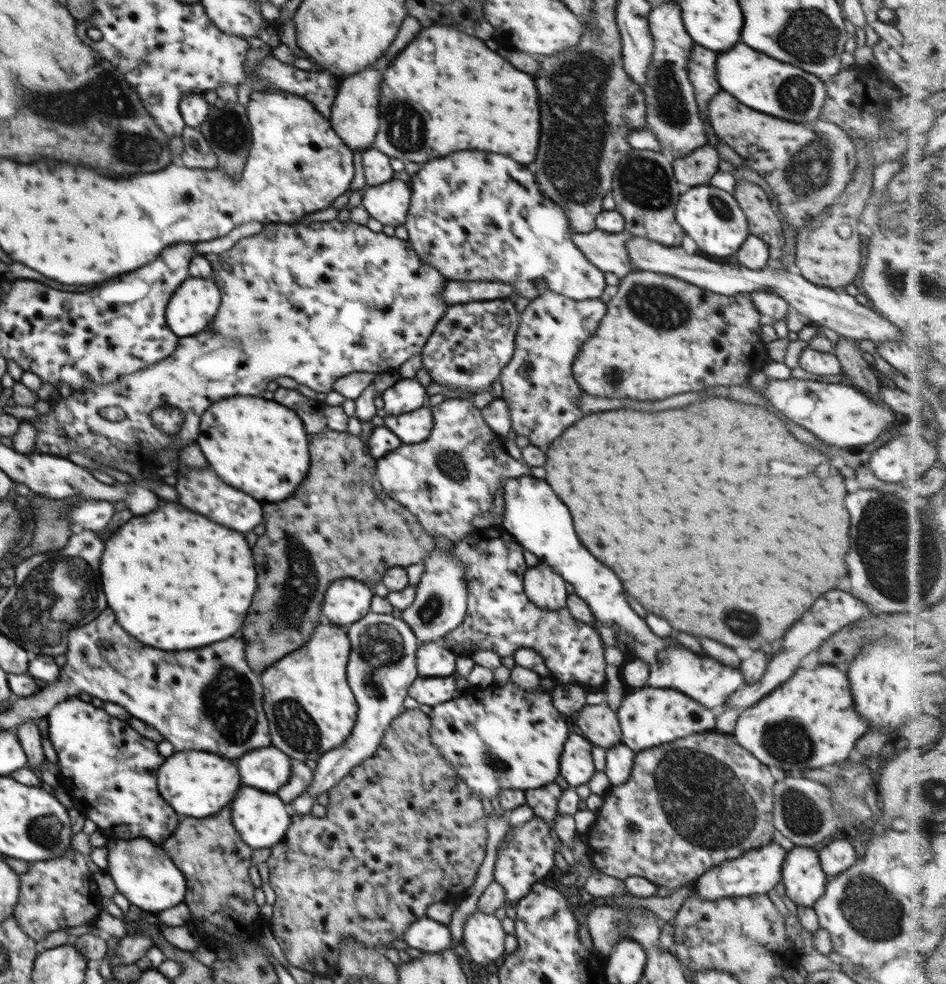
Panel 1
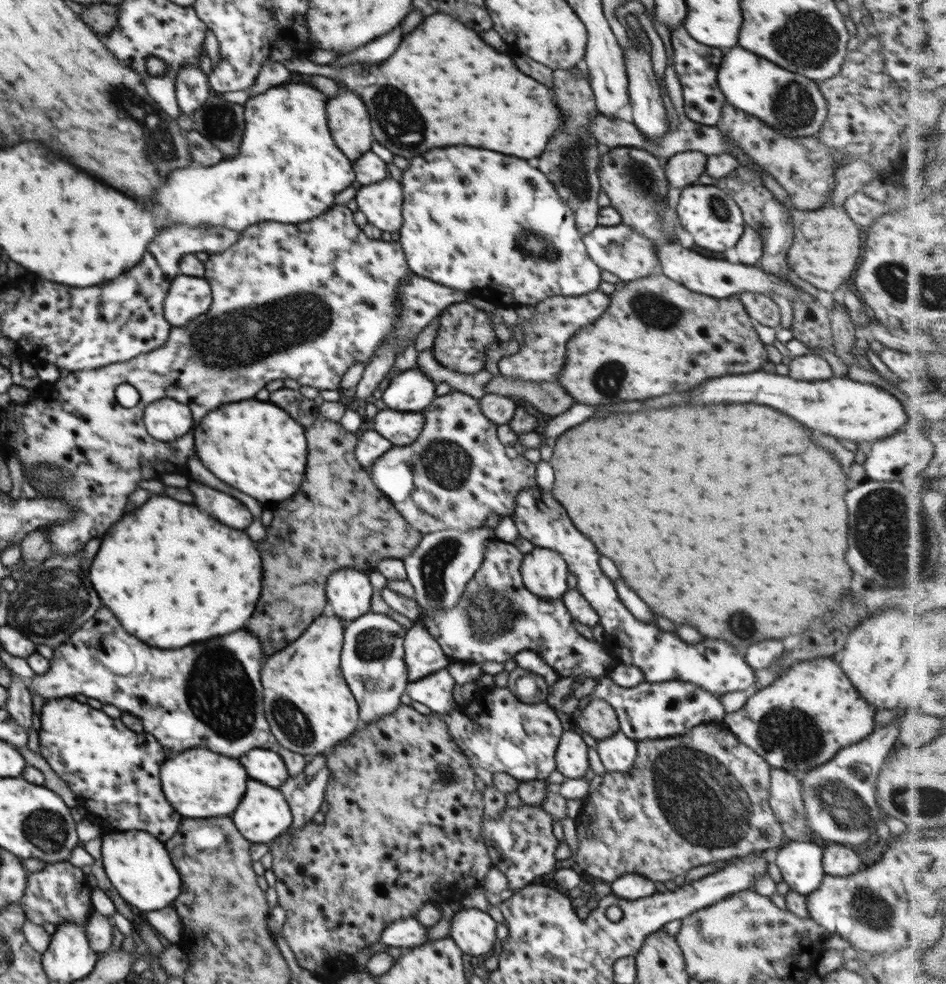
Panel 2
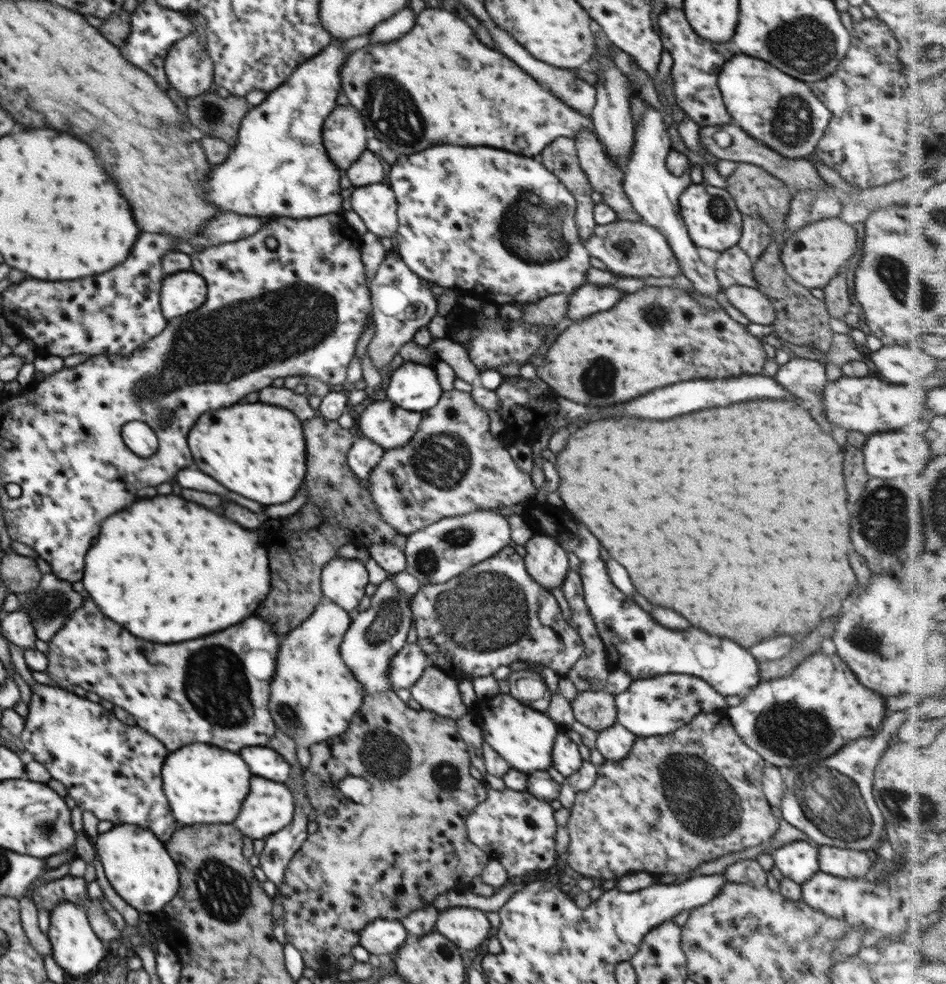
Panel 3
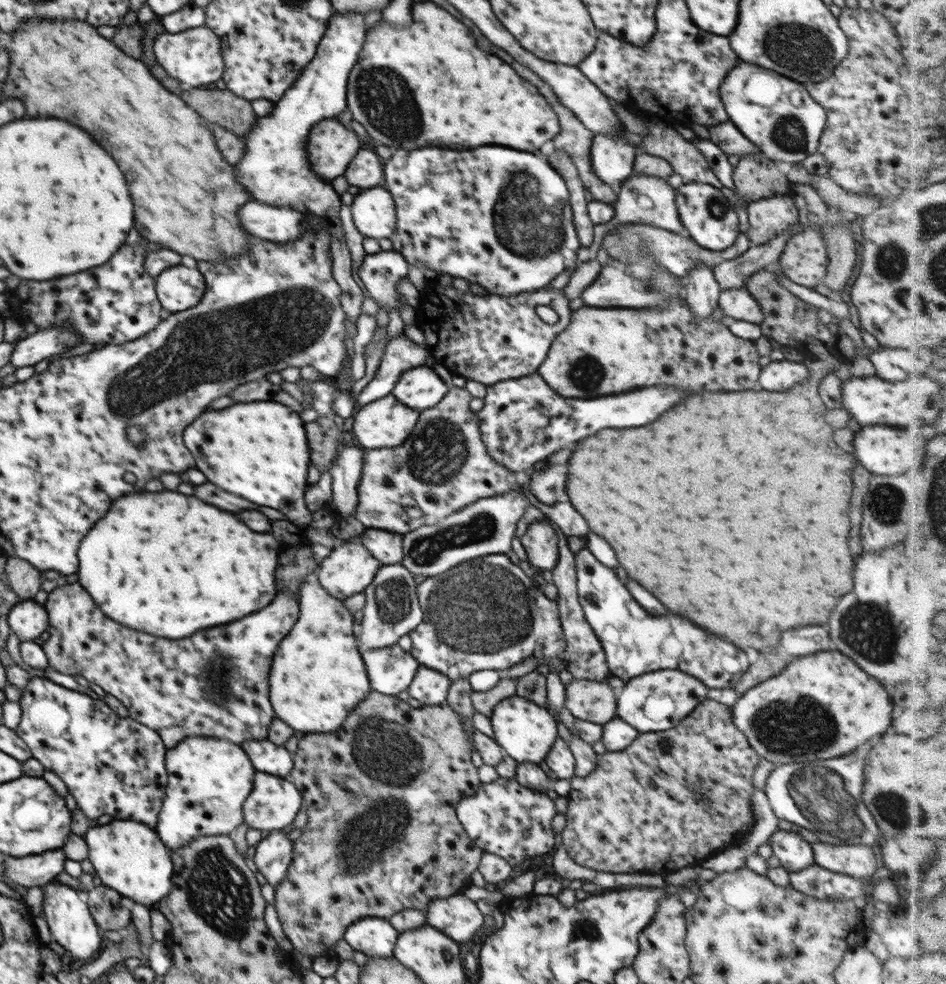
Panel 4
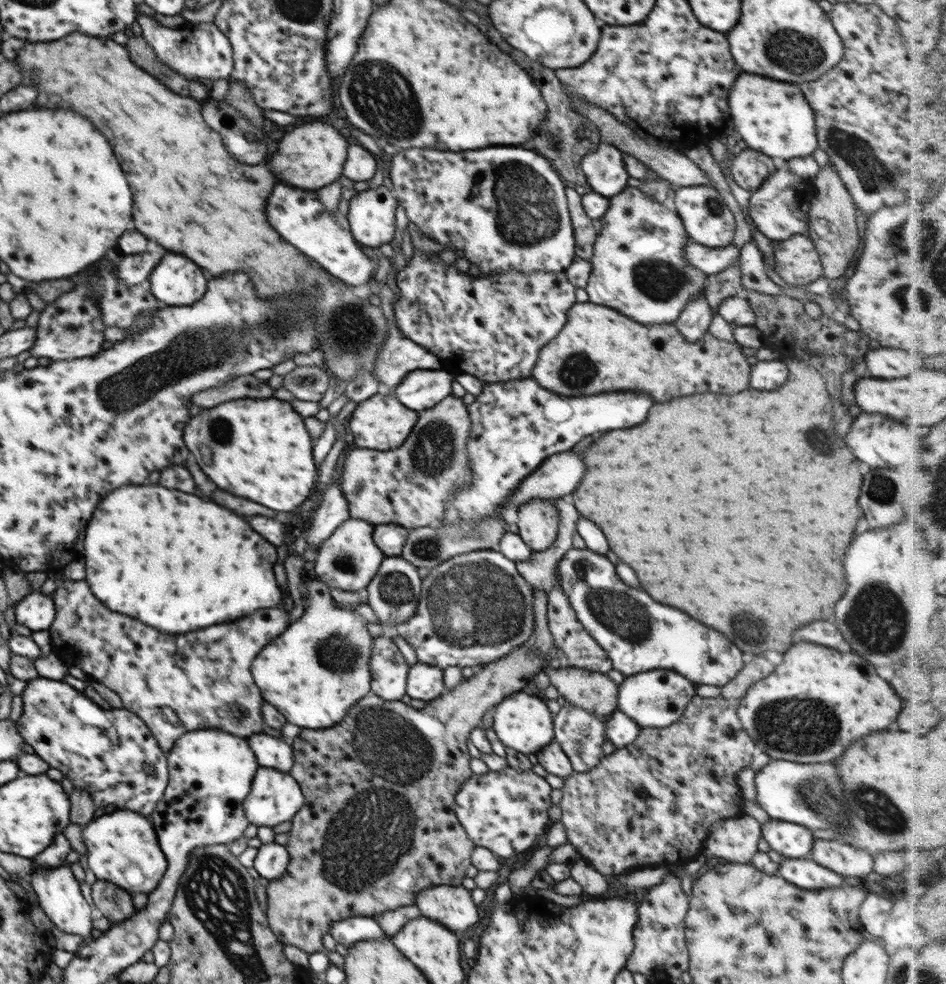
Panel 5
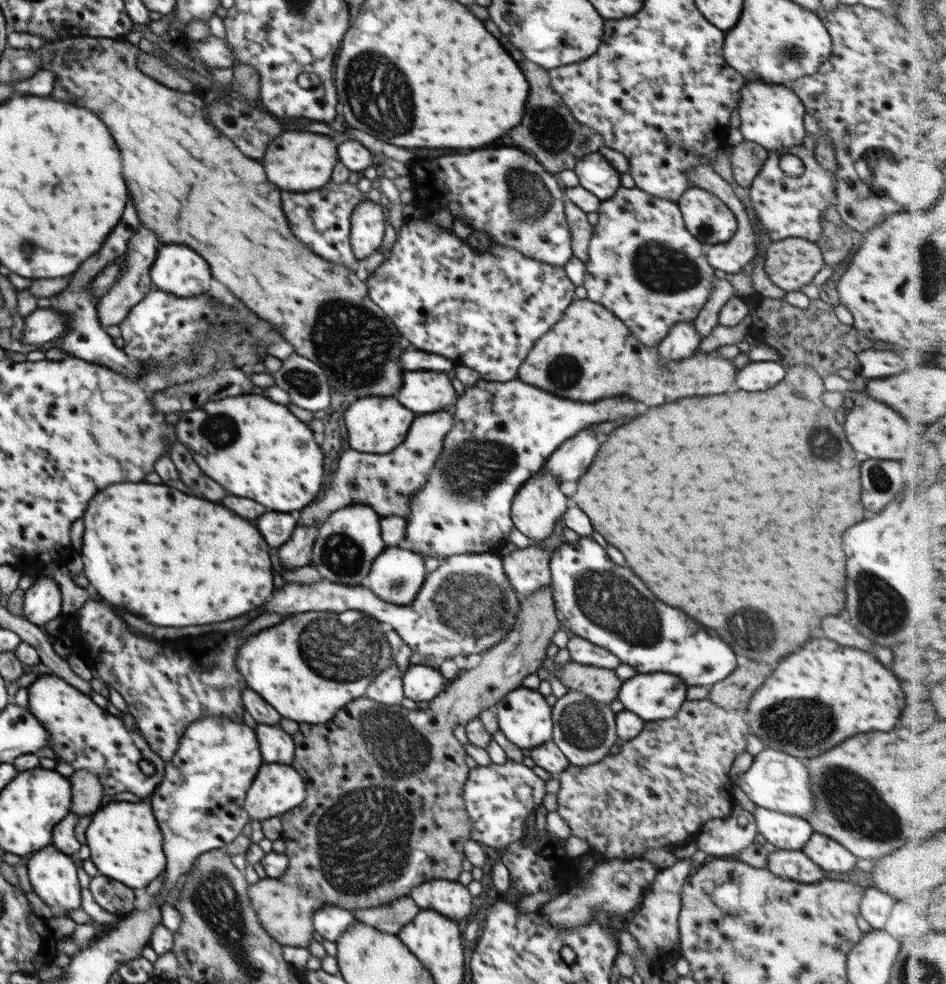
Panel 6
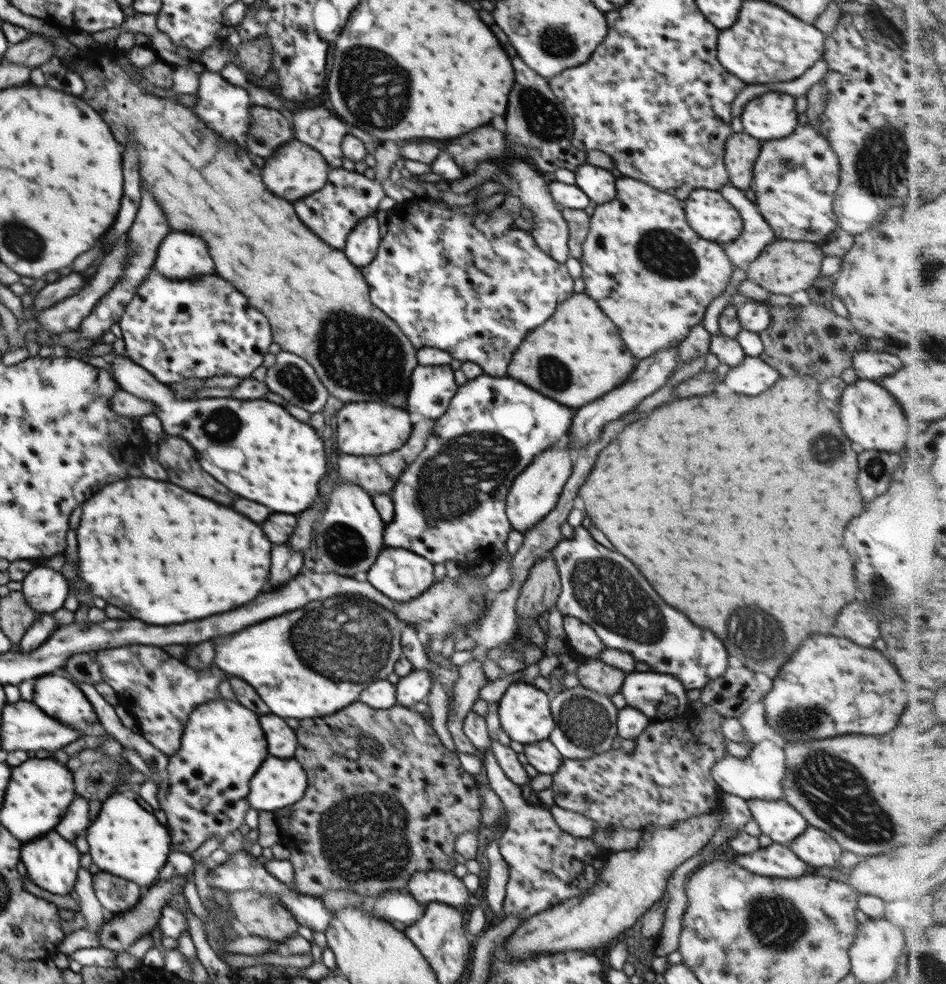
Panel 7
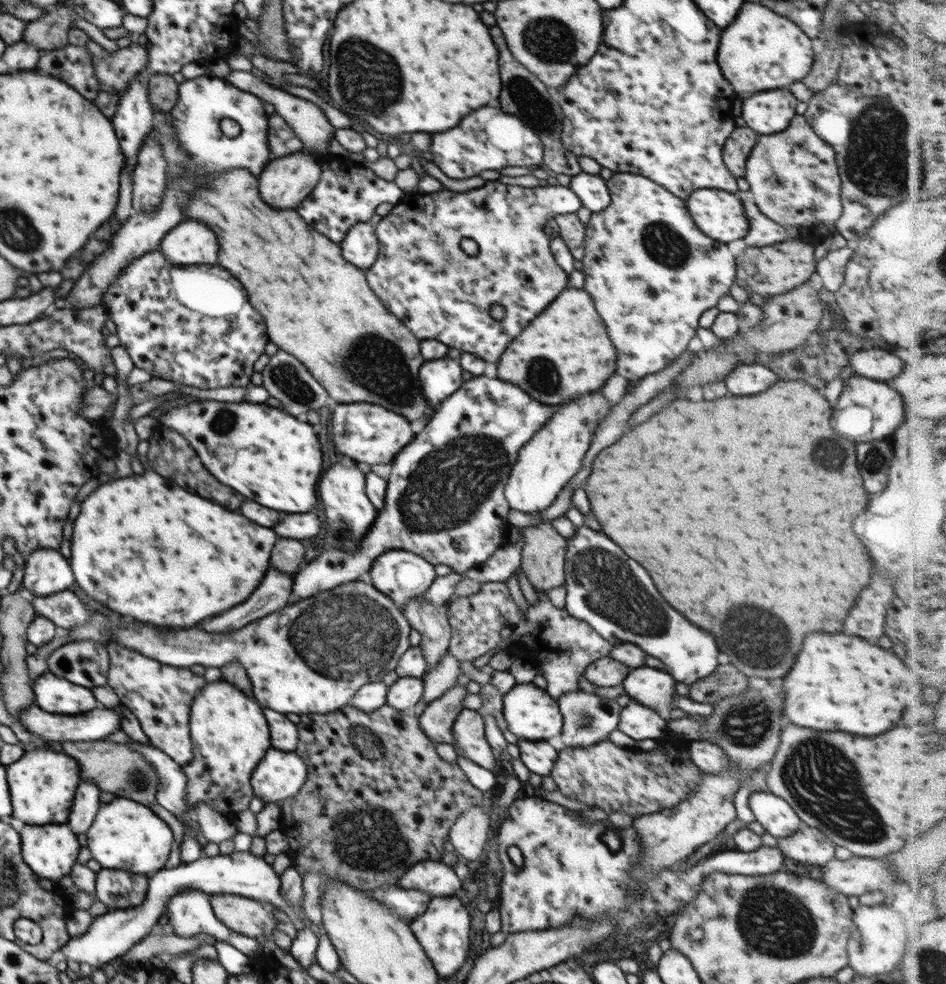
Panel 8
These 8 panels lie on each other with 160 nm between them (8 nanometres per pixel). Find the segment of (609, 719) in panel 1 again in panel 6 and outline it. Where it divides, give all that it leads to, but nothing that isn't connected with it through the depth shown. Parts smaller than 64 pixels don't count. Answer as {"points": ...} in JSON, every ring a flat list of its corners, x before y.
{"points":[[548,656,543,660,541,668,556,676,567,689,584,693,604,704,617,699,623,683,615,669,588,666,574,661,560,666]]}

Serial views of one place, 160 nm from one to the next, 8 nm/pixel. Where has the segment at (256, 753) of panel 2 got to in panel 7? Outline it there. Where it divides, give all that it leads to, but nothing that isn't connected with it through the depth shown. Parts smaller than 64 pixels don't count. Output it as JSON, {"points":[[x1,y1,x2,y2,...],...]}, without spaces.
{"points":[[274,714,262,716,259,720,267,740,269,754,276,758,295,757,297,747,295,731,291,727,288,728,288,724]]}

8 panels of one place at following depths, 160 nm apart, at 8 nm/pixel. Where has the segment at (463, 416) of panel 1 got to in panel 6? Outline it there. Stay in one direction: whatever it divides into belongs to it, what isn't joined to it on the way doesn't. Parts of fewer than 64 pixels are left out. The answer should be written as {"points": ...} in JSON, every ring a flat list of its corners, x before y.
{"points":[[442,409,415,416,416,420,412,421,404,442,388,454,362,453,352,449,344,451,338,462,338,470,334,472,334,480,330,488,325,489,324,500,304,508,298,524,322,524,332,513,357,503,371,507,380,518,392,515,408,517,413,494,425,486,430,471,434,469,440,453,443,453,445,436,453,427,453,411]]}

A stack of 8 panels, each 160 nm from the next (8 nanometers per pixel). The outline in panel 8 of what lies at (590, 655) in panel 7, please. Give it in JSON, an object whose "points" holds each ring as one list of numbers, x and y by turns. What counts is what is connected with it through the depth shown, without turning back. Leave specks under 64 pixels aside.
{"points":[[488,582,481,584,478,592,469,594,468,596,461,596,454,600,454,602,449,602,448,606,445,607,452,635,449,644,449,653,455,656,459,661,473,661,483,654,493,654,499,652,500,648,518,644,520,638,524,638,524,636,540,636,542,640,548,642,548,648,550,648,552,658,543,660,538,665,538,668,547,680,547,693,552,698,559,699,568,691,580,691,578,687,578,677,584,674,587,666,591,665,592,662,596,662,604,656,609,656,610,651,616,644,604,640,587,622,570,616,570,613,564,607,554,606,547,596,548,591,538,590,537,594,539,601,536,605,530,605,528,603,527,610,523,610,523,608,515,603,515,598,512,598,512,593,509,592,505,582]]}

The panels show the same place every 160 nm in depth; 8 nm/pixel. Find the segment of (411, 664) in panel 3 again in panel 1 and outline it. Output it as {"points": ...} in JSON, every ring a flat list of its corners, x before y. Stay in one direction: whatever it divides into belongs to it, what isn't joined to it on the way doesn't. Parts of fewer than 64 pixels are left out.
{"points":[[419,642,417,669,420,677,446,677,455,674,457,655,444,644]]}

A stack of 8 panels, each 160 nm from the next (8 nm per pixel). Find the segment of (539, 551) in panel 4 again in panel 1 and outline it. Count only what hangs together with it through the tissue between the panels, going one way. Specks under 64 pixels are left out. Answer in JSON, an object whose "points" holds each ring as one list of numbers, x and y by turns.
{"points":[[539,562,524,574,524,592,538,608,552,612,563,609,567,603,566,582,551,566]]}

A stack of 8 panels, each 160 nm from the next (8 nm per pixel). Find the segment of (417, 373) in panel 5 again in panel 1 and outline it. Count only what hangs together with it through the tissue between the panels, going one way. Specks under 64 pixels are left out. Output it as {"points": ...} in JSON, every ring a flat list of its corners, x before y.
{"points":[[400,378,383,391,385,416,396,416,428,405,426,389,417,379]]}

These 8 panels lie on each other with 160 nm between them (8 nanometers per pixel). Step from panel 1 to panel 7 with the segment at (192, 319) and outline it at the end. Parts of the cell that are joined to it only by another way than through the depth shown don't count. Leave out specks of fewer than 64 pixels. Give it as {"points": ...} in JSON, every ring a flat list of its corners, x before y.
{"points":[[172,230,158,247,153,269,168,279,186,280,216,270,202,238]]}

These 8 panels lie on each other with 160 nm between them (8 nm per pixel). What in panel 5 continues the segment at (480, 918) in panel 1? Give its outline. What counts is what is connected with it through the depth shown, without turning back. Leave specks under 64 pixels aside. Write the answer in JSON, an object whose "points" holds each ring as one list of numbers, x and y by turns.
{"points":[[440,885,421,890,416,895,415,905,420,909,422,916,430,918,452,932,464,932,478,922,478,908,472,901,471,891,462,885]]}

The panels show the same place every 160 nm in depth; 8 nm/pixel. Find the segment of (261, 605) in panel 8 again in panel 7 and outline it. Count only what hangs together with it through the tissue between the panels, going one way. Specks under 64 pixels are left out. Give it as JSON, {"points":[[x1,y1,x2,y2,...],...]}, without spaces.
{"points":[[274,546,272,548,272,568,270,568,270,584,284,586,294,580,304,566,304,552,296,552,290,546]]}

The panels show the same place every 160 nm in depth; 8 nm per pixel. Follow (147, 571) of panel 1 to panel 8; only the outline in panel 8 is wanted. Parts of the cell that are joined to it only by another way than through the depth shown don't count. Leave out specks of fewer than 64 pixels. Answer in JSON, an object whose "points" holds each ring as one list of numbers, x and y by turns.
{"points":[[152,470,98,486,75,509,73,519,69,563,77,586,118,614,156,626,194,626,206,616,244,602,264,578,278,540,274,530,258,526,196,494,188,494]]}

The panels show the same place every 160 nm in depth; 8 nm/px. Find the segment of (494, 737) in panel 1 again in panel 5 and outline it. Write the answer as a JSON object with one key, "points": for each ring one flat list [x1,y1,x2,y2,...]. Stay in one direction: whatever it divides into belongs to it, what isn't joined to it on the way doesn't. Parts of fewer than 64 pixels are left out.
{"points":[[526,690,508,695,496,706,493,729,508,749,522,754,537,754,547,744,555,740,553,716,542,696,531,695]]}

